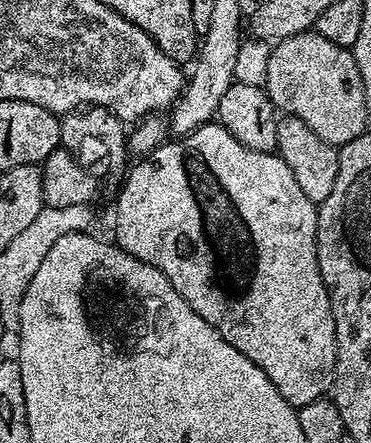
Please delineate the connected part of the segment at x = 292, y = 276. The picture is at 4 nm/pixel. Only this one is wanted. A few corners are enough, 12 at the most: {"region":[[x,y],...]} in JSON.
{"region":[[219,123],[141,156],[115,244],[297,407],[336,373],[317,206]]}

